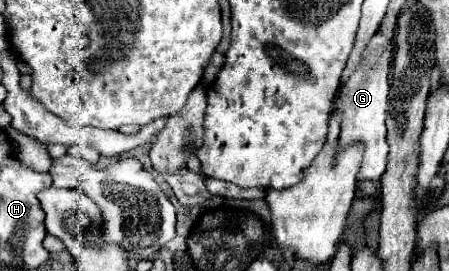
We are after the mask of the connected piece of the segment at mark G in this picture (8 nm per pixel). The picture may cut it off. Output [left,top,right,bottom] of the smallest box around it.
[334,33,396,181]

